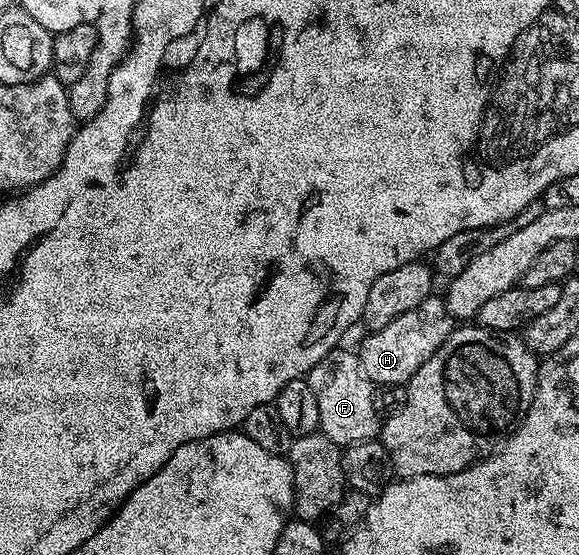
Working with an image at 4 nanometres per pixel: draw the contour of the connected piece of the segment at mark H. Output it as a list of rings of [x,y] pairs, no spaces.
[[[431,295],[420,303],[420,307],[412,307],[412,311],[404,311],[400,319],[392,319],[388,327],[367,332],[362,346],[356,349],[358,362],[364,375],[372,384],[405,385],[432,359],[432,355],[450,338],[452,332],[452,316],[446,309],[445,300],[441,296]]]

